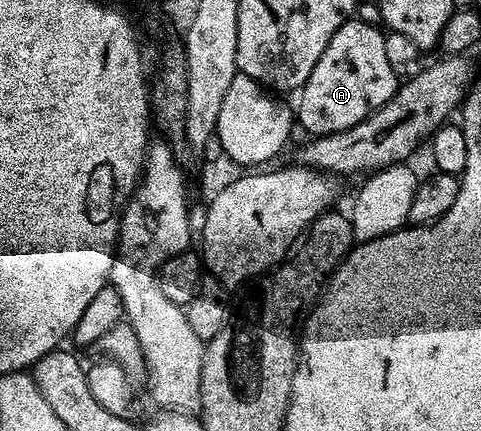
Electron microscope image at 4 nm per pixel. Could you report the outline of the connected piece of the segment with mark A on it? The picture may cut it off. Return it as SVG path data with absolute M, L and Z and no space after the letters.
M352 19L346 21L329 39L329 47L321 51L321 59L313 67L309 79L298 90L299 109L297 105L297 125L307 132L307 135L324 137L330 133L340 133L352 129L361 123L373 111L377 111L395 94L397 78L385 55L385 33L378 25L370 25L363 21Z

